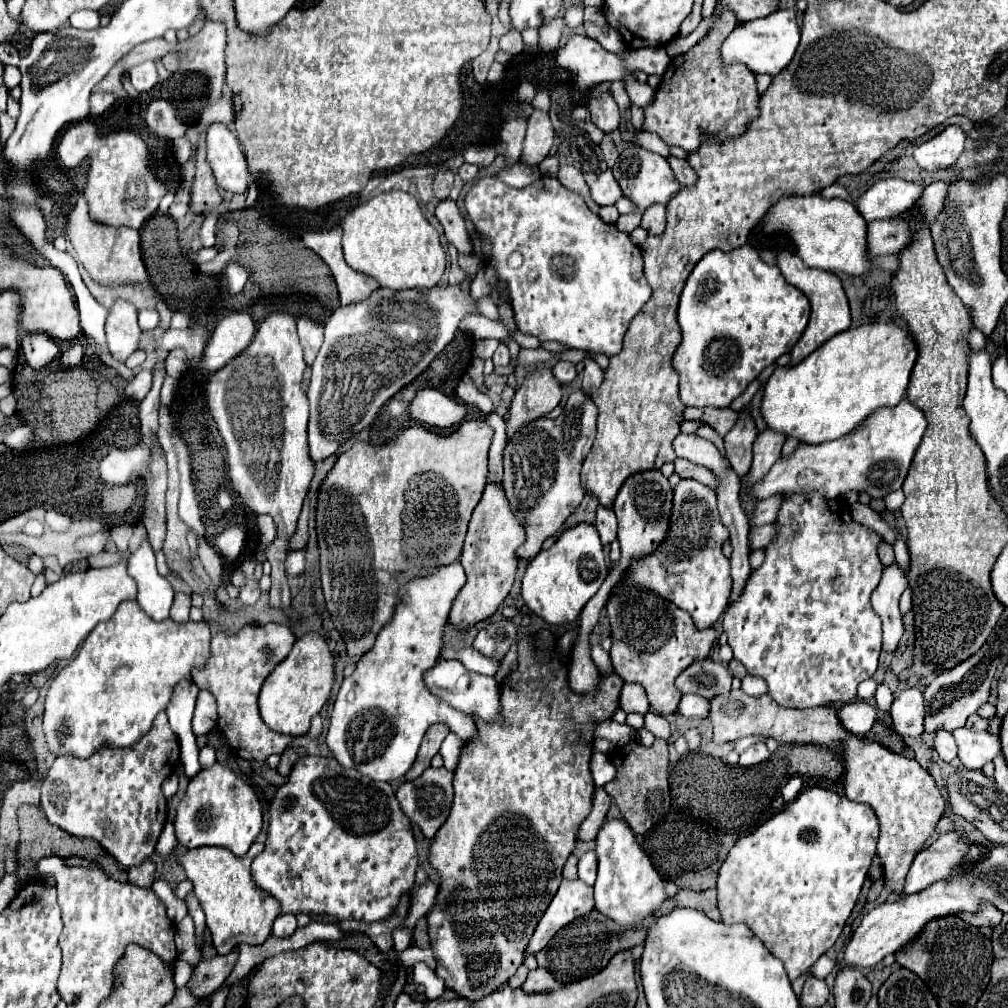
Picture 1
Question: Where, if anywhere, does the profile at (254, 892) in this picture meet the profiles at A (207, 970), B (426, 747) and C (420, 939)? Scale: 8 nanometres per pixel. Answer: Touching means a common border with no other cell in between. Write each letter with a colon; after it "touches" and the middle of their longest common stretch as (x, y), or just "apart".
A: touches (226, 953)
B: apart
C: apart

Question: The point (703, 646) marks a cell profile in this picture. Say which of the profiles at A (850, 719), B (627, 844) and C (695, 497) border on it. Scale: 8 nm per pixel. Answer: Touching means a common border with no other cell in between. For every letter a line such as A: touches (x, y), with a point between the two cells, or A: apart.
A: apart
B: apart
C: touches (669, 601)

